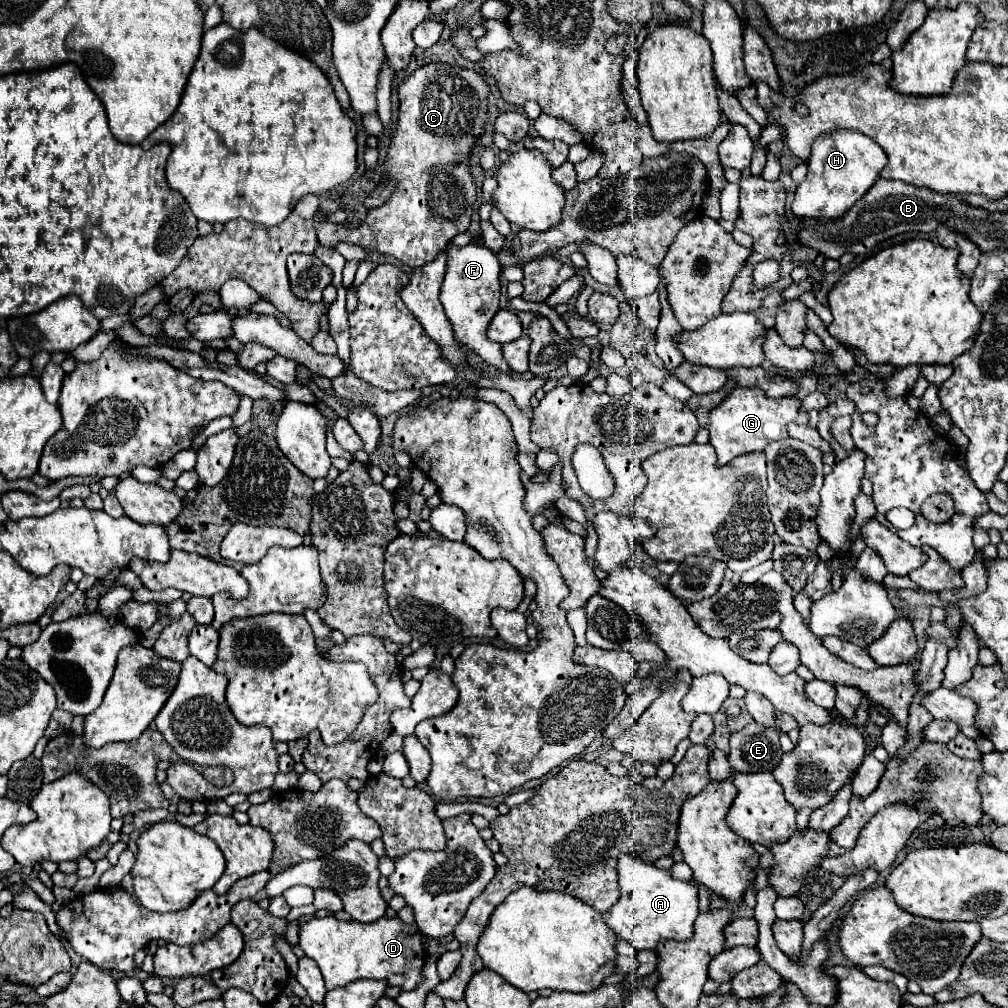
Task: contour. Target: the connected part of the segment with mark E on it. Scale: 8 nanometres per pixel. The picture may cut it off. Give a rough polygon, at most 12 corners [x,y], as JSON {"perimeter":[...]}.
{"perimeter":[[748,724],[730,738],[734,772],[772,772],[776,728]]}

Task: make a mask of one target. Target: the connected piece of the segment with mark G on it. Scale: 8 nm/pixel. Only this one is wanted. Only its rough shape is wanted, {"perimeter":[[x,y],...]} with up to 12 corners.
{"perimeter":[[734,388],[712,410],[718,466],[788,436],[800,398]]}

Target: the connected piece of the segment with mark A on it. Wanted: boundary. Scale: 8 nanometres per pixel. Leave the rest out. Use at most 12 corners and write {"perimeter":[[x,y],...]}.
{"perimeter":[[624,854],[606,924],[638,952],[688,940],[698,884]]}

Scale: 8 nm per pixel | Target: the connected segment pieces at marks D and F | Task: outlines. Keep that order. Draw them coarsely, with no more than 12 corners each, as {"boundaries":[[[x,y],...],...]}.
{"boundaries":[[[312,918],[300,948],[328,990],[360,978],[414,990],[416,924]],[[470,242],[448,250],[440,302],[458,344],[508,372],[488,324],[500,262]]]}

